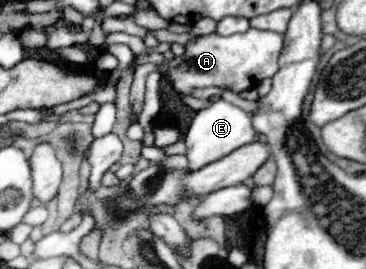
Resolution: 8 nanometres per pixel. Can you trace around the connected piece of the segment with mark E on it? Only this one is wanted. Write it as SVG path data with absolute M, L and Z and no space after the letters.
M218 100L212 106L196 112L196 116L190 124L190 130L184 138L186 148L188 148L186 158L190 160L188 170L198 170L198 168L218 160L218 158L230 154L232 150L236 150L244 144L250 144L254 140L256 140L256 130L252 126L252 116L226 100Z

